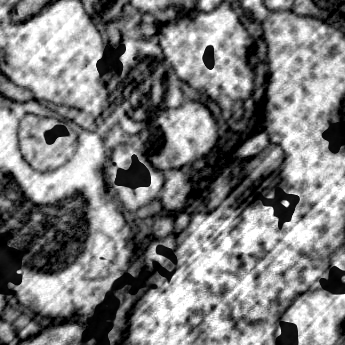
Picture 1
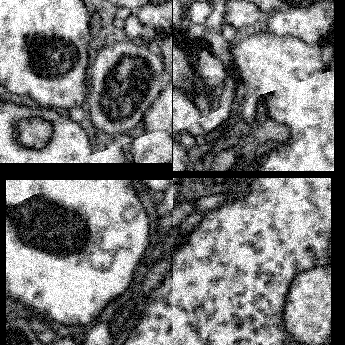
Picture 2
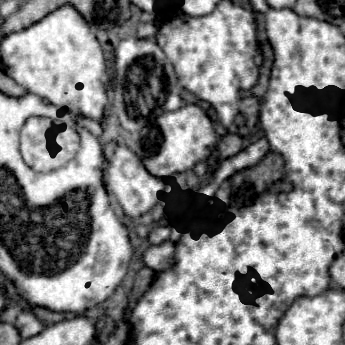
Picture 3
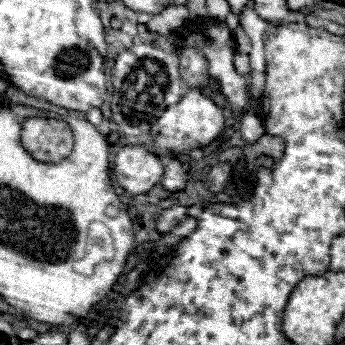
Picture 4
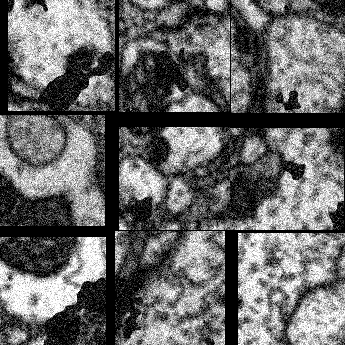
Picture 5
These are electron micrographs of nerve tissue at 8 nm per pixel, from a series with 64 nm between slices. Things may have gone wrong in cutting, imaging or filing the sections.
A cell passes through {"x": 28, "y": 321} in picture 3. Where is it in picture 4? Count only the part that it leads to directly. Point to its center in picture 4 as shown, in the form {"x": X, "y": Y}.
{"x": 25, "y": 332}

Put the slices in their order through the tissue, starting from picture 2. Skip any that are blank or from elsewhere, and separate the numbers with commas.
2, 4, 5, 1, 3

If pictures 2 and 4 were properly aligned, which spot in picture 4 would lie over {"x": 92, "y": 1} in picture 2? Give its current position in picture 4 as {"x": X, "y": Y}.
{"x": 108, "y": 5}

